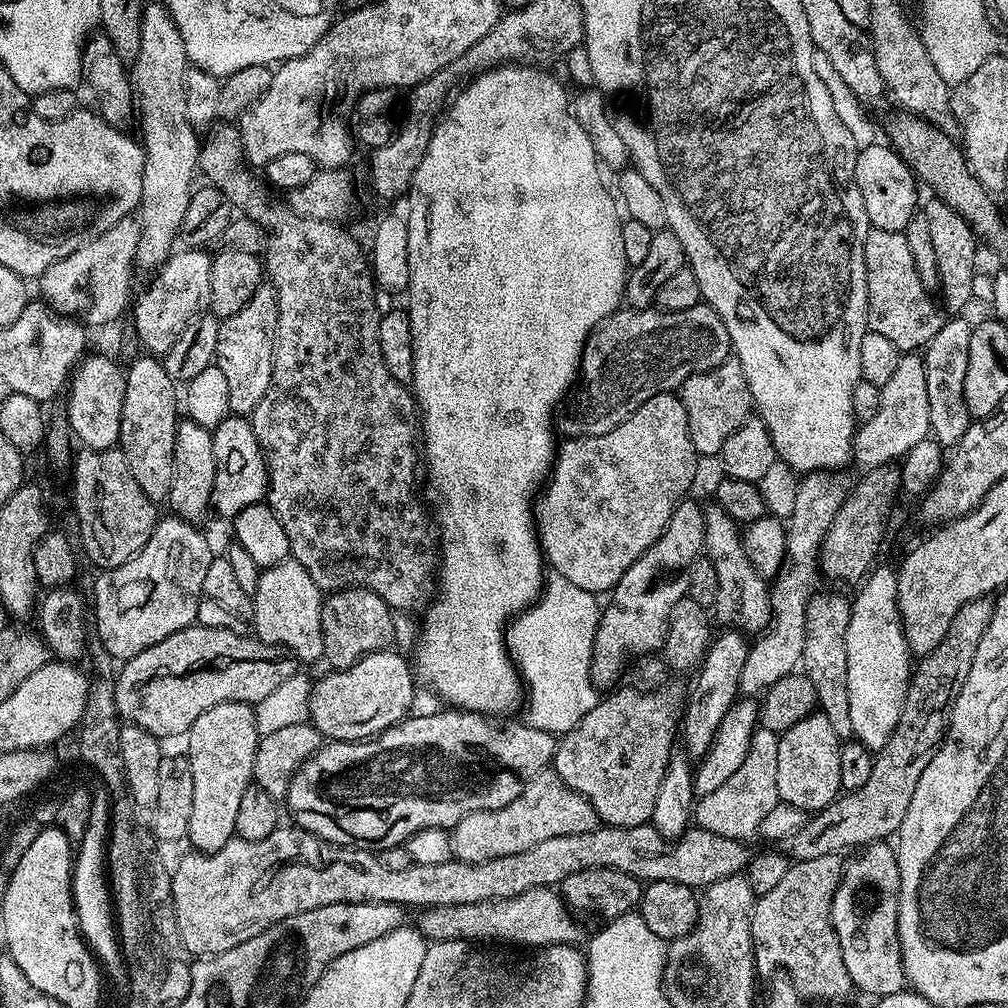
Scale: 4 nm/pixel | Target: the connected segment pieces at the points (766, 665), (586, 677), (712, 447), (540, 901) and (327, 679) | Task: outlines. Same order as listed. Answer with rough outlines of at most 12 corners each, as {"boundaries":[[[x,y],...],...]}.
{"boundaries":[[[832,470],[797,483],[772,621],[742,666],[748,698],[797,671],[820,547],[846,495]],[[552,574],[504,643],[531,728],[598,703],[593,593]],[[734,358],[678,395],[700,458],[719,457],[754,412]],[[555,887],[509,900],[425,908],[437,940],[539,950],[585,939]],[[385,650],[313,683],[308,720],[370,740],[413,711],[414,668]]]}

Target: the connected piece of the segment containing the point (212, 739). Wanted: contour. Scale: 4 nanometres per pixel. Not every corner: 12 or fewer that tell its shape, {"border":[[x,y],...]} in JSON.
{"border":[[225,702],[186,735],[187,843],[236,836],[261,736],[256,709]]}

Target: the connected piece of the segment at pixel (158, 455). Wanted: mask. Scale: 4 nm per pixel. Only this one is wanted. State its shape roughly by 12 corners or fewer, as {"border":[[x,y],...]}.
{"border":[[127,365],[118,446],[154,502],[174,474],[177,381]]}

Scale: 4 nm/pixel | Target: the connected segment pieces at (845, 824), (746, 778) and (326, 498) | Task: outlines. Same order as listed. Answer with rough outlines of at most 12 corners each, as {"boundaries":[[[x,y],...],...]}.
{"boundaries":[[[993,597],[954,614],[915,665],[866,786],[783,841],[793,861],[899,833],[990,626]],[[757,727],[746,762],[694,820],[751,841],[781,803],[777,733]],[[217,123],[199,167],[270,235],[266,503],[321,593],[427,609],[416,398],[369,261]]]}

